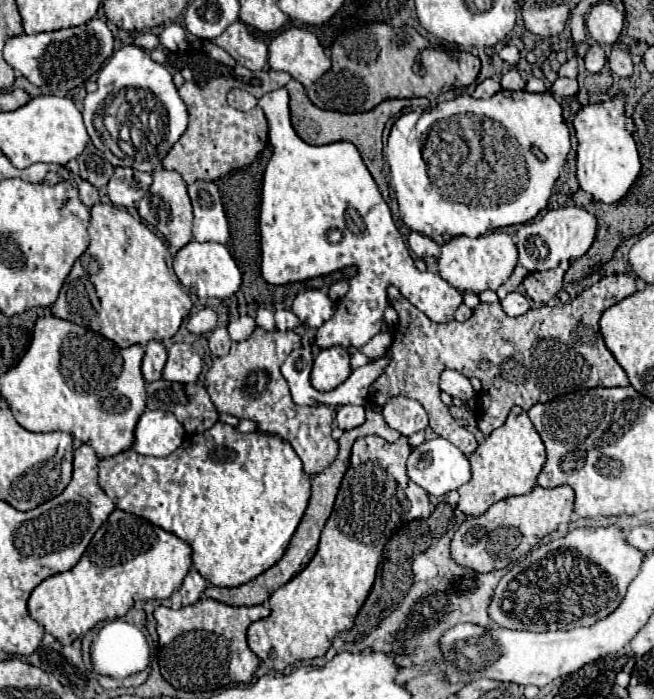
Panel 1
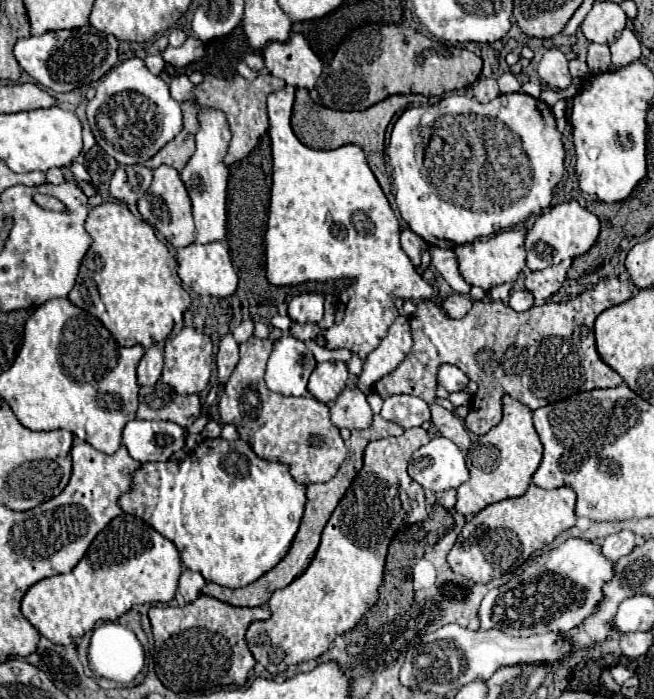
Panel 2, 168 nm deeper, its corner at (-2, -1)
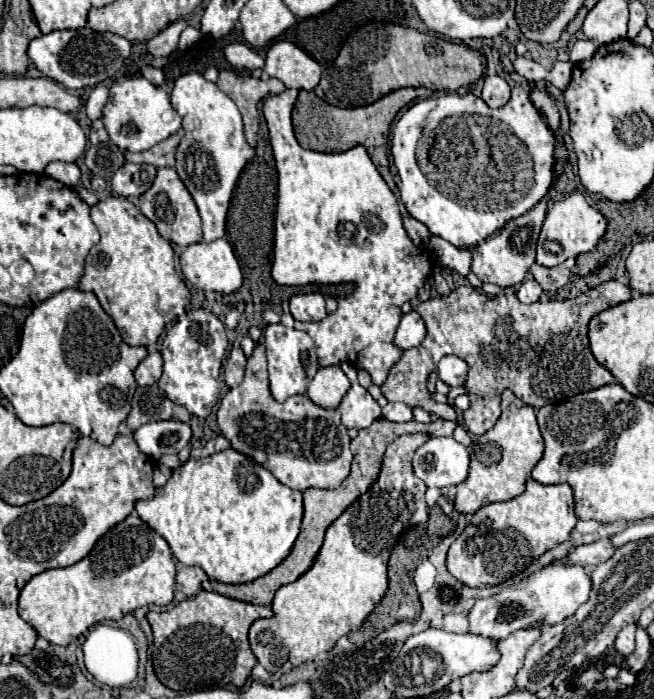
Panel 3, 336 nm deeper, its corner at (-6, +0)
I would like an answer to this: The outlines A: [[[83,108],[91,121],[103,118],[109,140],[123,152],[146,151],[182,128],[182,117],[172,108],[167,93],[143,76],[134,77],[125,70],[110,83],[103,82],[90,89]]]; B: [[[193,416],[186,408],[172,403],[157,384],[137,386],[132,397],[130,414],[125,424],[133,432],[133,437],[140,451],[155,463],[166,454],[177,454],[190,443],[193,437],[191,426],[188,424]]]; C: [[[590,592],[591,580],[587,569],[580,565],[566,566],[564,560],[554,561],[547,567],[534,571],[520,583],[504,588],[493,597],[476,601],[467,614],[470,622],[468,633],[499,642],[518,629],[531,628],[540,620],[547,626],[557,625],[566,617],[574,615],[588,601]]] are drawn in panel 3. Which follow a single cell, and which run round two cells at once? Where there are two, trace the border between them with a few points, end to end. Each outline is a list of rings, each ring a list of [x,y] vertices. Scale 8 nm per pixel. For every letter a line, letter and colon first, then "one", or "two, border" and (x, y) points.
A: two, border (108, 83), (108, 100), (102, 109), (103, 117)
B: two, border (187, 422), (171, 418), (155, 420), (145, 422), (132, 431)
C: one

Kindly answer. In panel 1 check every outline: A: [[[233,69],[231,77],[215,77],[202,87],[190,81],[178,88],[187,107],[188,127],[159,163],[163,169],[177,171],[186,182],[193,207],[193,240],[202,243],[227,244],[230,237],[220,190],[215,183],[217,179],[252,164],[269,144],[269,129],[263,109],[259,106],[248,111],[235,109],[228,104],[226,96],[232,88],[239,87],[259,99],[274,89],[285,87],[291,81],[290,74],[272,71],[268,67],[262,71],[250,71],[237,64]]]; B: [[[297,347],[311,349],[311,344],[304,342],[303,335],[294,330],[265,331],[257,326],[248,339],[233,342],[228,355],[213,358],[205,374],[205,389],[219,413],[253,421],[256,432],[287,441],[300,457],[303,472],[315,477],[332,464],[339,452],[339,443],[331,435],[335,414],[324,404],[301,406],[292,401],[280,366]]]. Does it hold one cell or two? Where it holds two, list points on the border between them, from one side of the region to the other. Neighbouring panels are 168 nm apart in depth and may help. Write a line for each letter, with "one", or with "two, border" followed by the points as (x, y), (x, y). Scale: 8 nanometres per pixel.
A: two, border (214, 182), (198, 179), (187, 184)
B: one

